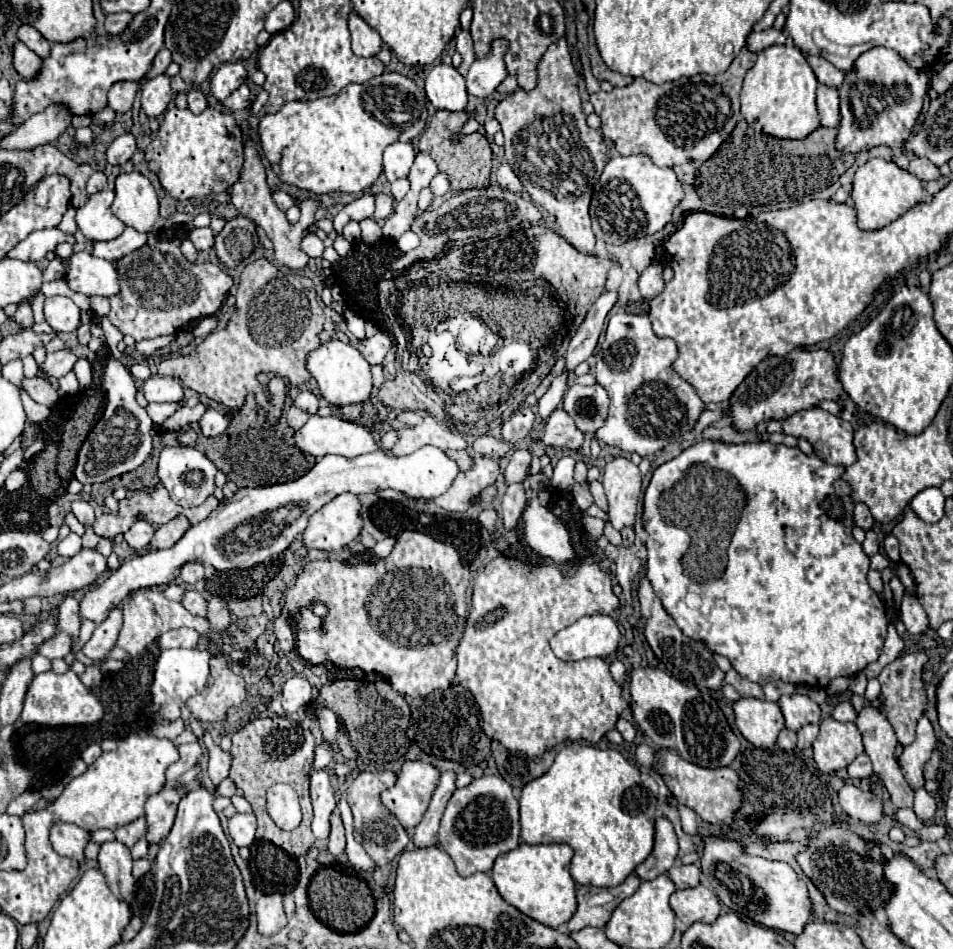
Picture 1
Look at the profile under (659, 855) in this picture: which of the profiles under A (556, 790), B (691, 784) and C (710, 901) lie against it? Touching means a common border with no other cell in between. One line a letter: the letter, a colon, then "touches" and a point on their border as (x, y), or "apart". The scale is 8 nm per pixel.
A: touches (653, 844)
B: apart
C: apart

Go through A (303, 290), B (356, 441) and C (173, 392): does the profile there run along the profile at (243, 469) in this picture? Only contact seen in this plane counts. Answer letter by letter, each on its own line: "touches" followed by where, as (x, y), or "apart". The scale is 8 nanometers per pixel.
A: touches (245, 400)
B: touches (301, 449)
C: apart

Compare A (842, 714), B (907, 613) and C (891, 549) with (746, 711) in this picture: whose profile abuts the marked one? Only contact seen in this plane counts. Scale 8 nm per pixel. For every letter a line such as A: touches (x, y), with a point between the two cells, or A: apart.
A: apart
B: apart
C: apart

